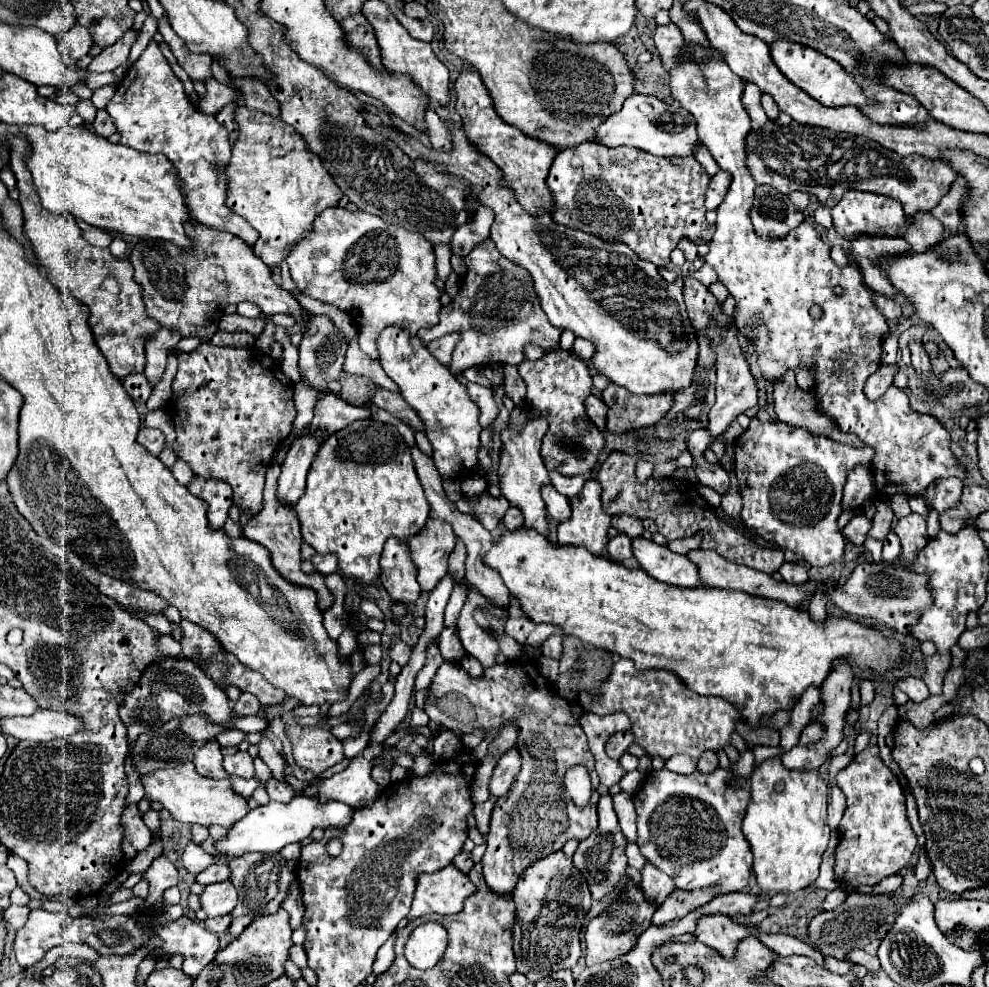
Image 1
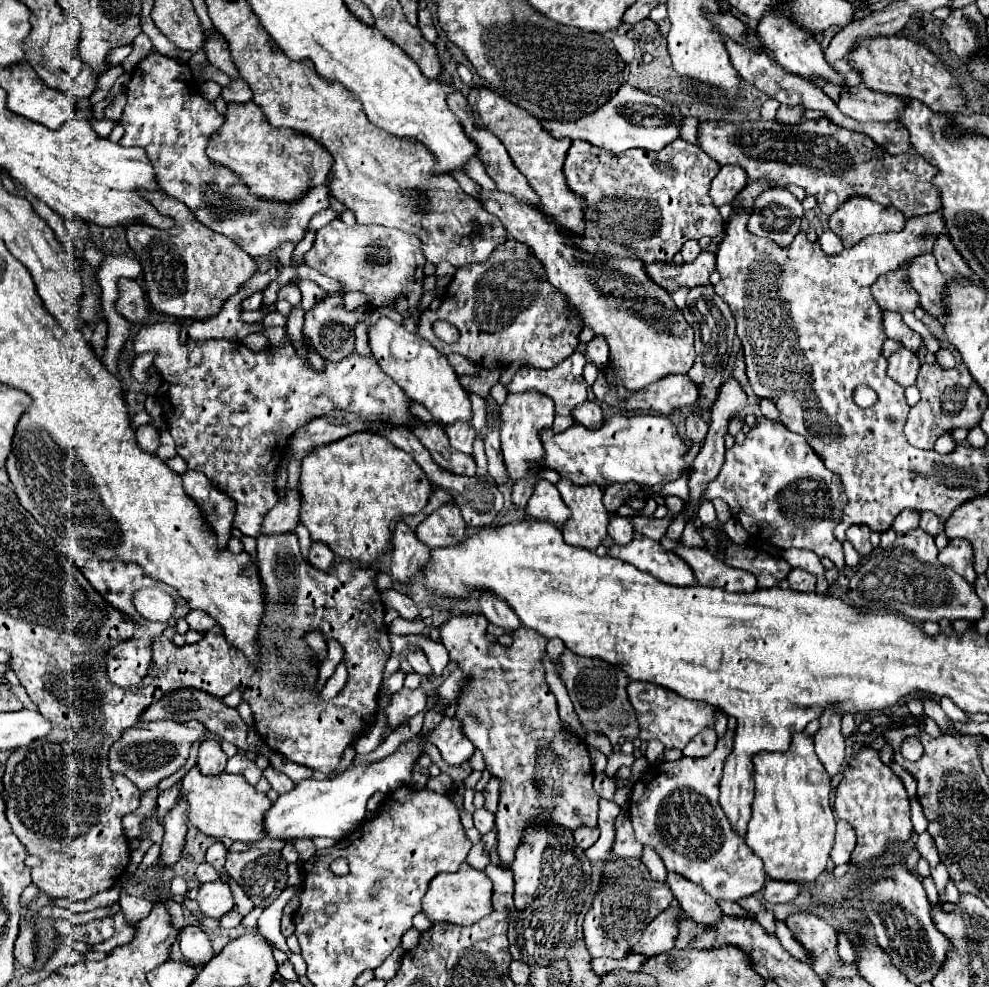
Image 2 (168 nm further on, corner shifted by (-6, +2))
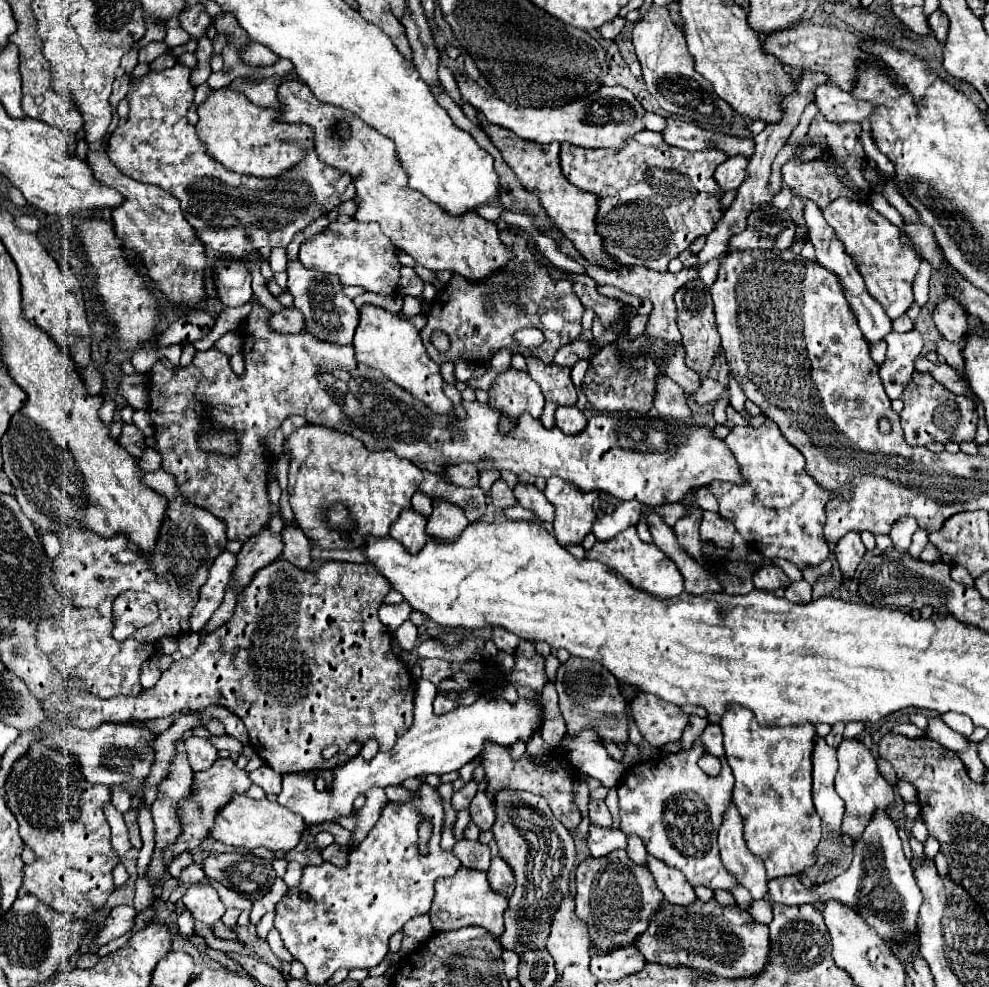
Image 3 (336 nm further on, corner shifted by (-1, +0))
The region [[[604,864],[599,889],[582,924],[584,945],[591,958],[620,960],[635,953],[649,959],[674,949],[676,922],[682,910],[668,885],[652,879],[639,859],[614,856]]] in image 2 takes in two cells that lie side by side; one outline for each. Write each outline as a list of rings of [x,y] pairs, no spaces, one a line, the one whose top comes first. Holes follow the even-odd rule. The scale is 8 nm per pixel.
[[[614,856],[604,864],[599,889],[582,924],[583,939],[591,958],[610,957],[620,960],[627,957],[628,949],[639,941],[651,921],[669,910],[675,900],[668,885],[652,879],[641,860]]]
[[[674,903],[669,910],[660,913],[644,929],[639,941],[636,941],[635,945],[628,949],[628,954],[635,953],[649,959],[674,949],[676,934],[678,934],[676,922],[681,912],[679,904]]]

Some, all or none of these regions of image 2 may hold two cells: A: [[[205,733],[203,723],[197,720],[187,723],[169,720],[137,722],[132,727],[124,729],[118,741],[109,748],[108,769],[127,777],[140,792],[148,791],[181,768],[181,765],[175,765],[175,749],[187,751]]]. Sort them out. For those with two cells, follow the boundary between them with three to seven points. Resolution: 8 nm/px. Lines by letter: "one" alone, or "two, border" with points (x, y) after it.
A: one

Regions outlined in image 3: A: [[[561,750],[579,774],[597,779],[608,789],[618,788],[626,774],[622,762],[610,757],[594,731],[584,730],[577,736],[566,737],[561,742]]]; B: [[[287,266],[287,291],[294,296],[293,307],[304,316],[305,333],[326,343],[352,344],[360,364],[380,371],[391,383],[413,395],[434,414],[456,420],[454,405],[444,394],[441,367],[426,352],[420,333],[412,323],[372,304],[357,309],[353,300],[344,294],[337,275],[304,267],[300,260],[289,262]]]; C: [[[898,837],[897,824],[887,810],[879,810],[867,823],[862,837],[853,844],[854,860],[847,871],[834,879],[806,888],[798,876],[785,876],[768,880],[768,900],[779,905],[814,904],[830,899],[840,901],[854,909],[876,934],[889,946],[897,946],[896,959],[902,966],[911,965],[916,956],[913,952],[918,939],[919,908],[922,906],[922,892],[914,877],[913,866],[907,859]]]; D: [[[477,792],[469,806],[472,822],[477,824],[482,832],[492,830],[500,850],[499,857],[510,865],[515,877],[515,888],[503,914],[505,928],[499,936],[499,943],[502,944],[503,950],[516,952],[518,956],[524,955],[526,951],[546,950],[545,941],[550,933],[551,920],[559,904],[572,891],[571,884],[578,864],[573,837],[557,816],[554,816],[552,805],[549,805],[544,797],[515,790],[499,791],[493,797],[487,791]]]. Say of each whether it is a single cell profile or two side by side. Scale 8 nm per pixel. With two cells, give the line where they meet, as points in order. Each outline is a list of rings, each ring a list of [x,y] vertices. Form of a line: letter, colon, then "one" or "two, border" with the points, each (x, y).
A: one
B: two, border (360, 310), (355, 327), (352, 343)
C: one
D: two, border (492, 797), (495, 819), (491, 828)

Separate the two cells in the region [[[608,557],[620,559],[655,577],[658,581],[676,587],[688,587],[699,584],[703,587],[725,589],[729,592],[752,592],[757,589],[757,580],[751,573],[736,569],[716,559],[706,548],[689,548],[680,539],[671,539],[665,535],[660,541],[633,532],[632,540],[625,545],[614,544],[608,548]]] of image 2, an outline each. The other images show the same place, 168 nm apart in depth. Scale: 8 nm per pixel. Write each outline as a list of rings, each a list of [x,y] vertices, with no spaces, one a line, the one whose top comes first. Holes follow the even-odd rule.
[[[638,531],[633,532],[632,540],[627,544],[614,544],[608,549],[608,557],[633,565],[667,585],[688,587],[696,584],[695,574],[681,557],[664,549],[660,541]]]
[[[667,535],[660,542],[664,549],[675,553],[691,567],[696,584],[729,592],[752,592],[757,589],[757,580],[751,573],[719,561],[706,548],[689,548],[680,539],[671,539]]]

